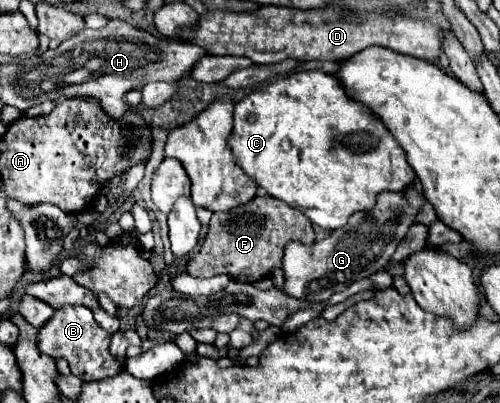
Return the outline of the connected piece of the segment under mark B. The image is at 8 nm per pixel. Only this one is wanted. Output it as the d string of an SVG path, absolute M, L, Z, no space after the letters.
M67 305L65 309L57 309L53 317L39 329L37 335L39 351L53 359L57 357L67 359L71 373L77 375L81 381L101 381L121 373L123 365L109 353L109 343L111 335L105 333L105 329L101 329L95 323L93 313L77 305Z

